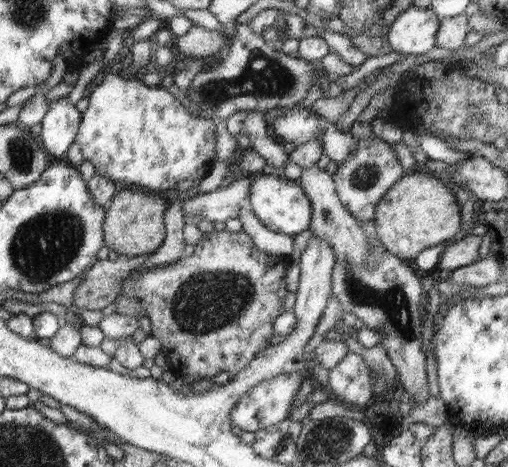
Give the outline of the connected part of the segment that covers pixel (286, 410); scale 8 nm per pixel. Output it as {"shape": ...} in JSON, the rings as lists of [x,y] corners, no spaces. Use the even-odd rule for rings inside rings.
{"shape":[[[295,372],[283,374],[257,384],[238,401],[234,409],[231,409],[232,423],[239,426],[242,431],[257,432],[287,420],[292,409],[294,397],[299,391],[303,379],[302,372]]]}

